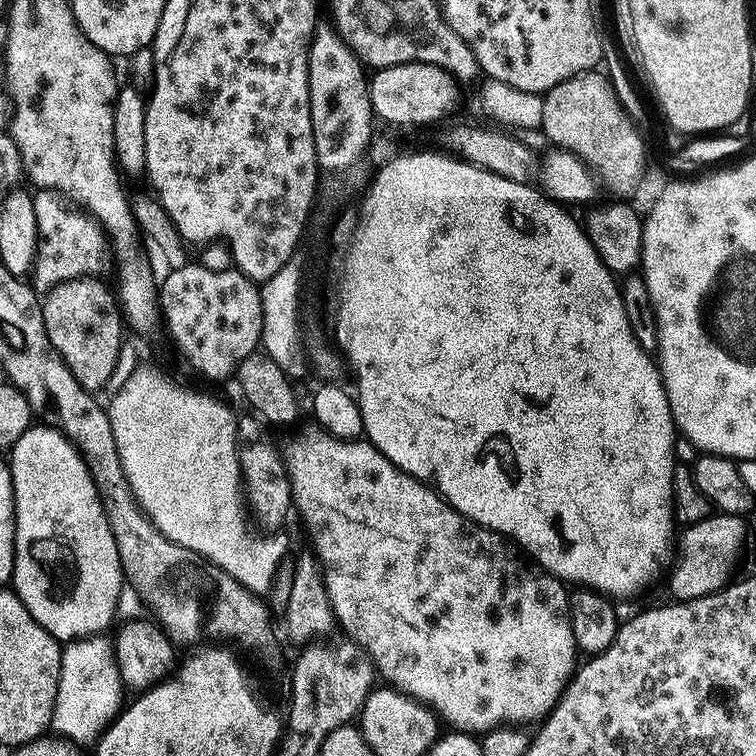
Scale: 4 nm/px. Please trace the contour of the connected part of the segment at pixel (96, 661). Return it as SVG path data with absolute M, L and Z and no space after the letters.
M103 635L94 636L86 640L74 640L63 645L60 653L60 677L58 678L58 694L52 711L51 731L57 737L71 742L76 746L91 745L99 737L102 729L121 711L120 671L116 669L116 658L111 643L104 641Z

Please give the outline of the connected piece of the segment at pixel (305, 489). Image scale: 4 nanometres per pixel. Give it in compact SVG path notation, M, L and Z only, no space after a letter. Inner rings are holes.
M327 434L319 435L294 441L288 452L286 448L292 502L295 511L300 511L312 534L316 558L324 569L324 585L332 603L335 623L339 627L341 624L349 635L347 637L367 652L379 679L381 676L384 679L381 681L400 689L408 696L413 696L421 704L427 704L445 725L452 724L448 726L469 734L483 734L503 722L524 722L520 720L538 720L547 716L560 700L578 667L578 649L568 613L569 589L565 581L545 572L523 555L511 556L505 537L498 532L491 532L488 528L481 528L473 520L467 520L458 510L448 507L447 500L435 487L429 486L423 480L416 480L398 466L394 466L394 462L390 462L390 458L382 455L367 439L339 440Z

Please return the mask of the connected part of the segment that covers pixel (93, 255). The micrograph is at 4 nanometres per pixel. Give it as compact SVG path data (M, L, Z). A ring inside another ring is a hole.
M52 188L39 189L32 196L34 218L38 222L38 246L36 247L37 289L51 290L71 280L83 280L97 275L104 260L105 233L95 216L69 201L61 192Z

